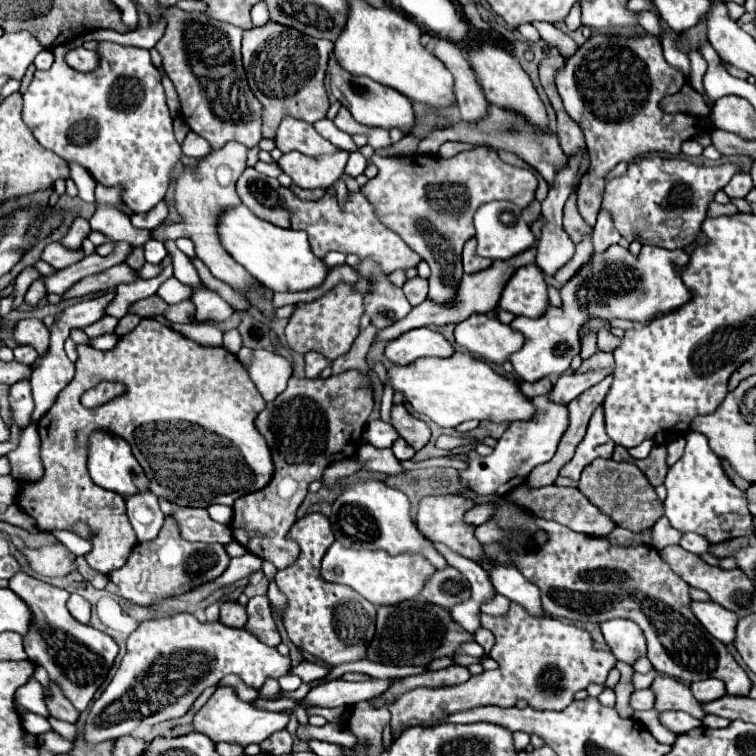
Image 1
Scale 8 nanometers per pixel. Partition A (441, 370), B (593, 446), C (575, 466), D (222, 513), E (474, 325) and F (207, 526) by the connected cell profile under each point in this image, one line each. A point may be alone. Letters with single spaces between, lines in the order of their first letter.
A
B C
D
E
F

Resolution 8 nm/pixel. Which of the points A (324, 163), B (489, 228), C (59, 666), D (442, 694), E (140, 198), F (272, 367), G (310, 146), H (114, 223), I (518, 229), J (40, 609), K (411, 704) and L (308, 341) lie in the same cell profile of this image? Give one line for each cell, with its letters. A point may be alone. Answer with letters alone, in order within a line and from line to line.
A
B I
C J
D K
E
F
G
H
L

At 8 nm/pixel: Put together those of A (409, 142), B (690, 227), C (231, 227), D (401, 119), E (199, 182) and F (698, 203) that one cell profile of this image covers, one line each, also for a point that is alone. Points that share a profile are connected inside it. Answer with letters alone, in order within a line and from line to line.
A
B F
C
D
E

